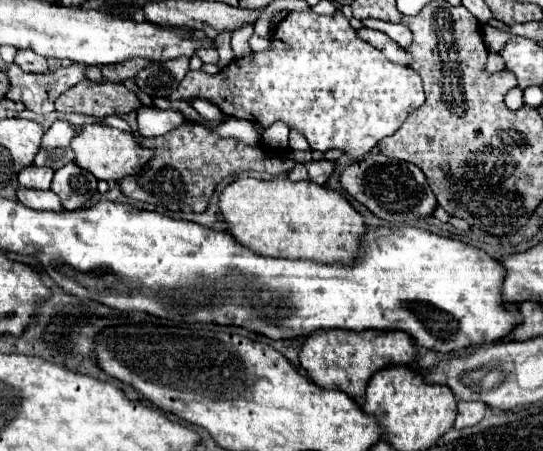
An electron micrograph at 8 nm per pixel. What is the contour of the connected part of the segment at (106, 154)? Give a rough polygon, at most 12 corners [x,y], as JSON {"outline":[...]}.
{"outline":[[82,126],[76,164],[98,180],[134,176],[154,152],[132,132]]}

